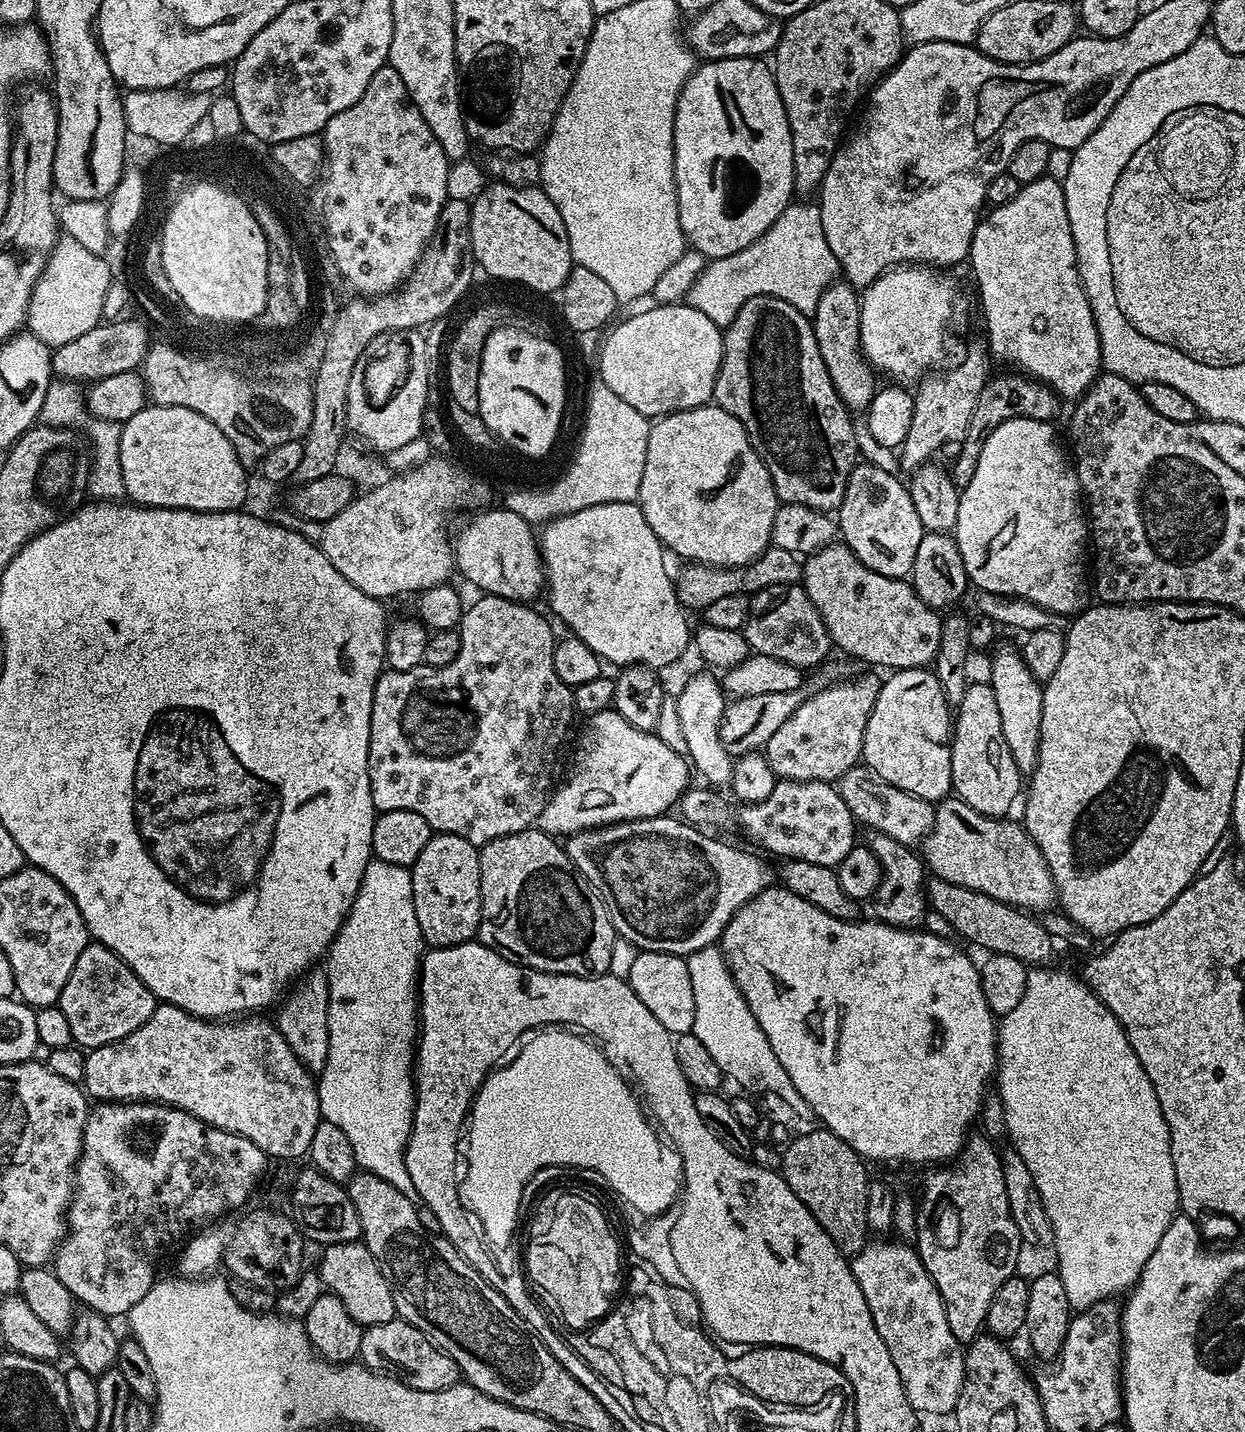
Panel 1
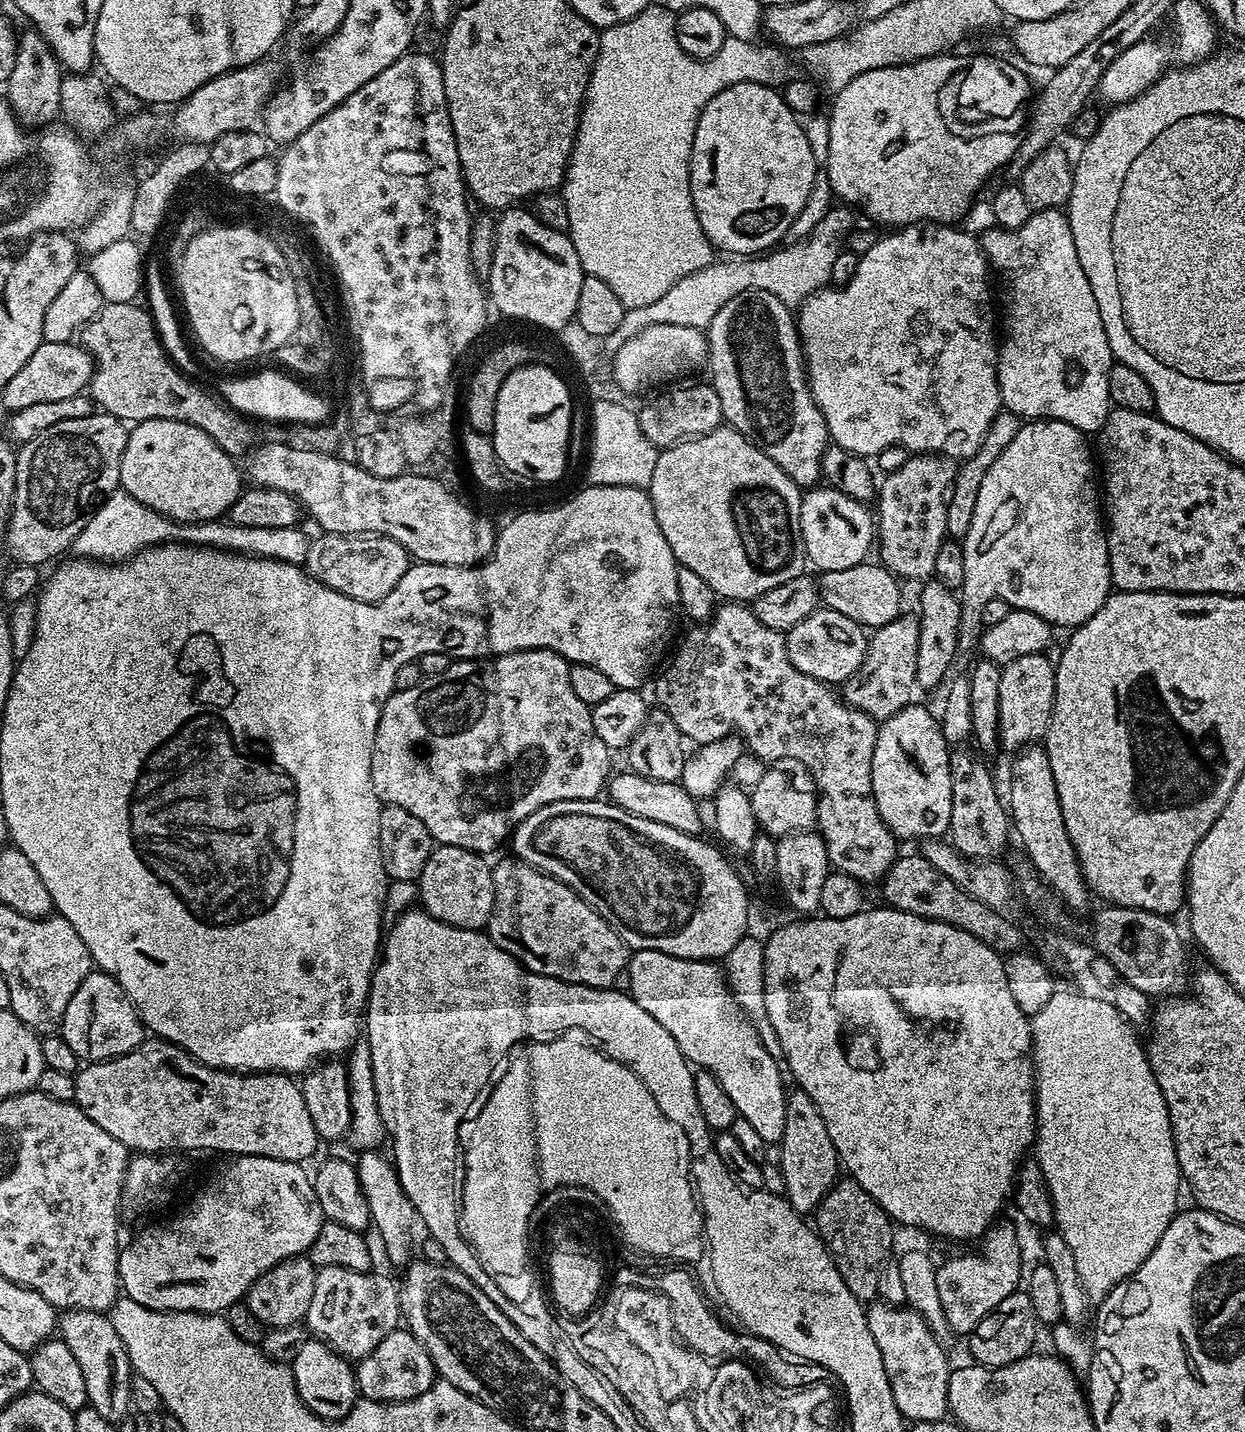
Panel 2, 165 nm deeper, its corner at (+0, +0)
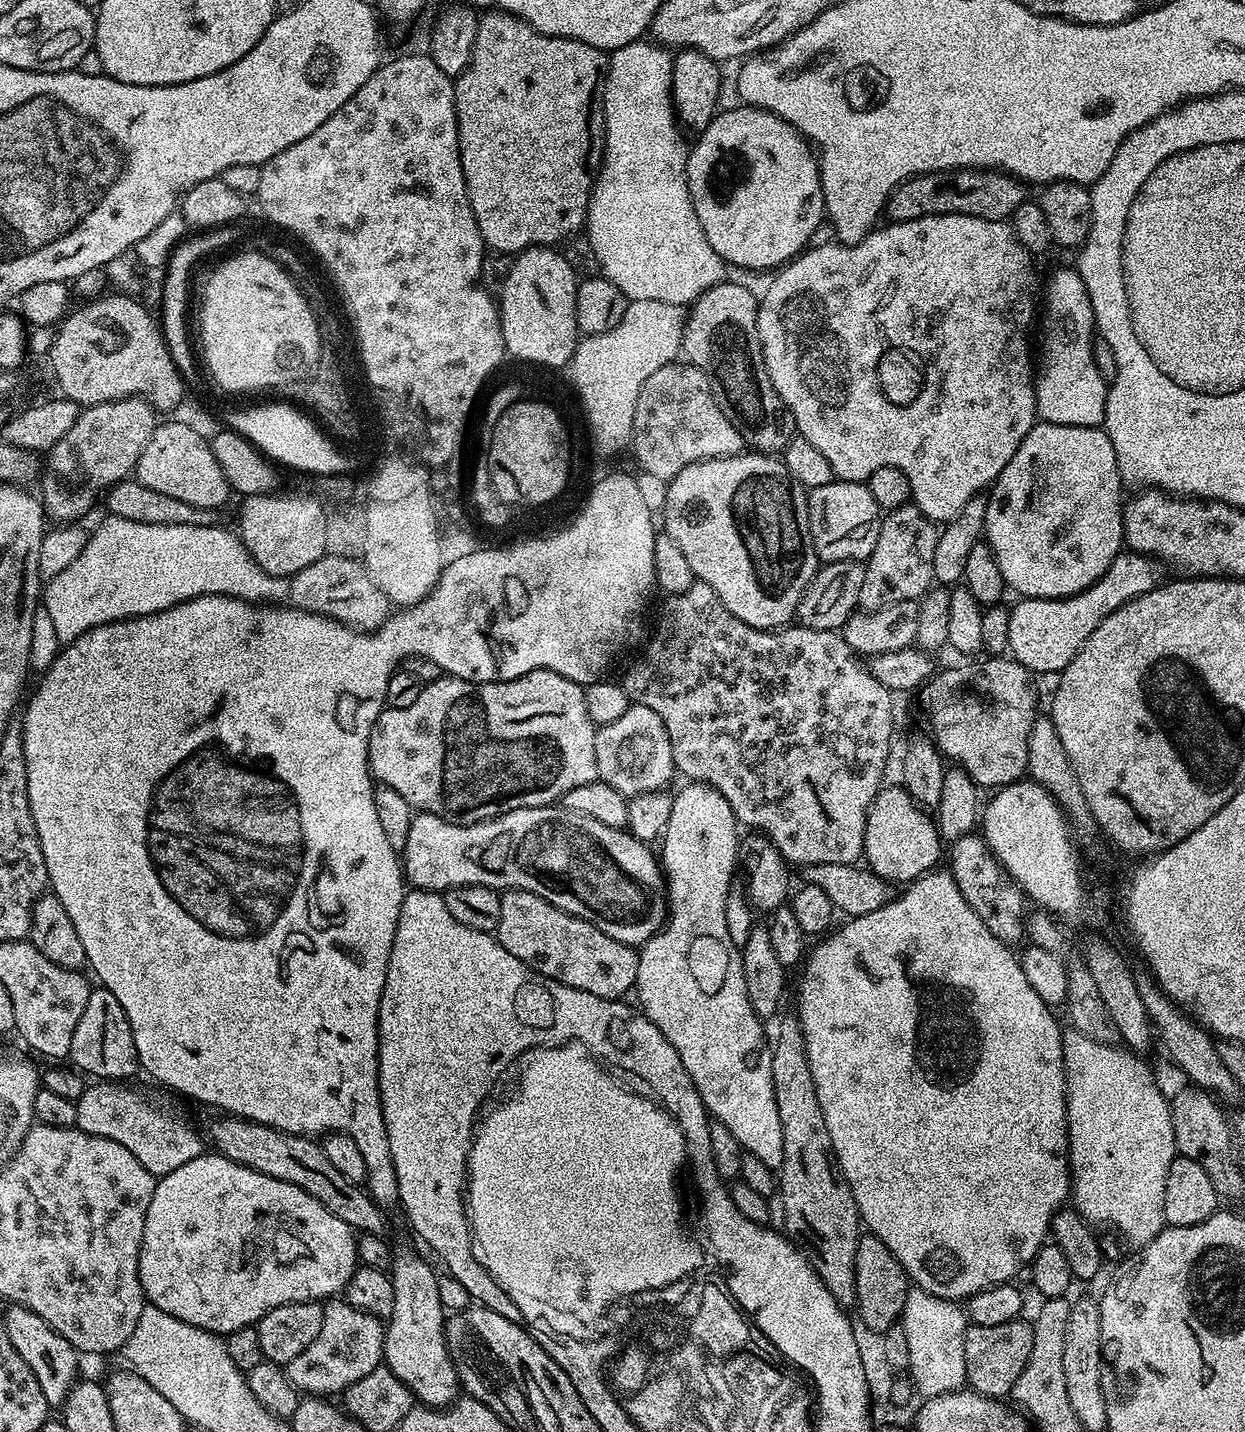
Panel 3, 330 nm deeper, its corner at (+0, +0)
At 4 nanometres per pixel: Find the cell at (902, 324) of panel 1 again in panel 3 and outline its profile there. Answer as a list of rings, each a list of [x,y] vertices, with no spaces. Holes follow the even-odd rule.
[[[942,214],[941,216],[923,216],[922,218],[914,218],[910,222],[898,222],[897,224],[888,222],[885,225],[885,228],[877,227],[869,232],[868,236],[862,238],[862,242],[857,244],[831,242],[832,244],[820,244],[817,248],[812,246],[783,265],[773,275],[777,276],[769,282],[764,296],[762,292],[762,295],[759,297],[758,322],[756,323],[758,326],[758,338],[762,346],[766,370],[770,374],[770,382],[774,382],[774,390],[778,390],[782,402],[790,410],[790,414],[796,423],[797,433],[802,438],[806,438],[806,442],[810,442],[810,446],[815,446],[824,455],[826,462],[830,462],[830,470],[835,479],[866,482],[870,478],[870,474],[874,474],[874,470],[882,470],[882,466],[894,466],[898,470],[902,470],[902,474],[906,474],[906,478],[910,478],[911,503],[915,504],[918,510],[922,510],[922,514],[926,514],[926,518],[930,518],[934,522],[947,522],[953,520],[960,513],[962,506],[966,506],[966,502],[970,502],[970,498],[981,495],[985,489],[994,483],[998,478],[998,474],[1002,474],[1006,462],[1010,462],[1010,458],[1014,458],[1018,446],[1022,446],[1026,434],[1030,434],[1030,430],[1038,422],[1036,414],[1036,386],[1034,383],[1034,352],[1032,356],[1031,350],[1028,349],[1028,331],[1032,328],[1032,319],[1035,316],[1037,319],[1038,316],[1036,268],[1032,265],[1033,257],[1024,249],[1022,242],[1018,242],[1011,223],[1002,220],[974,218],[966,214]]]

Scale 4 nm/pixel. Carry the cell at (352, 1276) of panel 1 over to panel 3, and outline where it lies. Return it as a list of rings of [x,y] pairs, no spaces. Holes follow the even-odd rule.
[[[333,1298],[324,1304],[322,1330],[298,1358],[286,1366],[290,1382],[297,1393],[312,1398],[332,1398],[342,1394],[358,1378],[366,1378],[370,1370],[381,1367],[384,1359],[384,1330],[381,1317],[371,1316],[350,1306],[347,1299]]]

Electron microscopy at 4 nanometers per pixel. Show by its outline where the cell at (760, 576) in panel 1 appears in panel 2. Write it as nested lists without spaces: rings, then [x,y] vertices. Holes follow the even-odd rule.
[[[876,562],[850,566],[850,570],[820,572],[818,587],[823,607],[838,610],[838,614],[846,614],[846,618],[850,618],[865,630],[875,630],[886,626],[902,612],[900,608],[901,581],[887,568]]]

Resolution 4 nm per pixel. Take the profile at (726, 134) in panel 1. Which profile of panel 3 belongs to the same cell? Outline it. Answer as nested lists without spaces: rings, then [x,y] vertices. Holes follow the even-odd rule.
[[[739,106],[740,108],[728,108],[717,111],[710,123],[699,133],[696,145],[691,145],[688,153],[688,189],[690,198],[694,202],[694,214],[698,214],[698,222],[702,222],[702,230],[706,234],[706,242],[714,246],[714,250],[725,264],[736,268],[753,268],[754,271],[760,272],[763,268],[779,269],[788,261],[799,256],[801,252],[809,247],[812,235],[820,228],[820,220],[825,219],[824,210],[824,191],[820,181],[820,166],[818,163],[817,153],[813,145],[804,139],[804,136],[790,122],[778,118],[778,114],[767,112],[764,108],[753,108],[751,106]]]

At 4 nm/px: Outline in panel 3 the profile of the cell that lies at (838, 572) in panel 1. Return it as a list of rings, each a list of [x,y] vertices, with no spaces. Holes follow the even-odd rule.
[[[1124,550],[1114,558],[1114,562],[1110,562],[1106,574],[1102,574],[1094,586],[1078,594],[1064,600],[1037,596],[1017,599],[1017,604],[1010,608],[1008,652],[1011,659],[1029,668],[1033,674],[1063,672],[1066,666],[1070,666],[1074,654],[1082,650],[1086,638],[1098,630],[1098,622],[1102,622],[1102,618],[1114,614],[1114,610],[1126,602],[1146,594],[1161,583],[1160,568],[1157,561],[1143,556],[1141,552]]]

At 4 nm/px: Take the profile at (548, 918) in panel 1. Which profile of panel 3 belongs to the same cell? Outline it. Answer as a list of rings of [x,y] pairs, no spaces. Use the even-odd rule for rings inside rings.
[[[505,891],[500,897],[500,921],[494,935],[502,947],[510,950],[527,968],[560,984],[586,990],[586,994],[618,1000],[627,997],[627,992],[636,987],[640,957],[633,945],[602,934],[589,920],[563,912],[538,898],[538,894]]]

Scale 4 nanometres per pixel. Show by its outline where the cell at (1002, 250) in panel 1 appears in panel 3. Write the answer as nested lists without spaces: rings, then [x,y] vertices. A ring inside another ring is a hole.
[[[1075,267],[1060,268],[1048,280],[1048,293],[1042,296],[1042,320],[1044,316],[1044,337],[1040,344],[1044,353],[1038,356],[1038,371],[1034,376],[1036,386],[1036,414],[1043,423],[1086,426],[1094,428],[1103,425],[1108,384],[1094,366],[1092,345],[1096,332],[1094,310],[1090,306],[1090,294],[1086,294],[1086,282],[1082,282]]]

